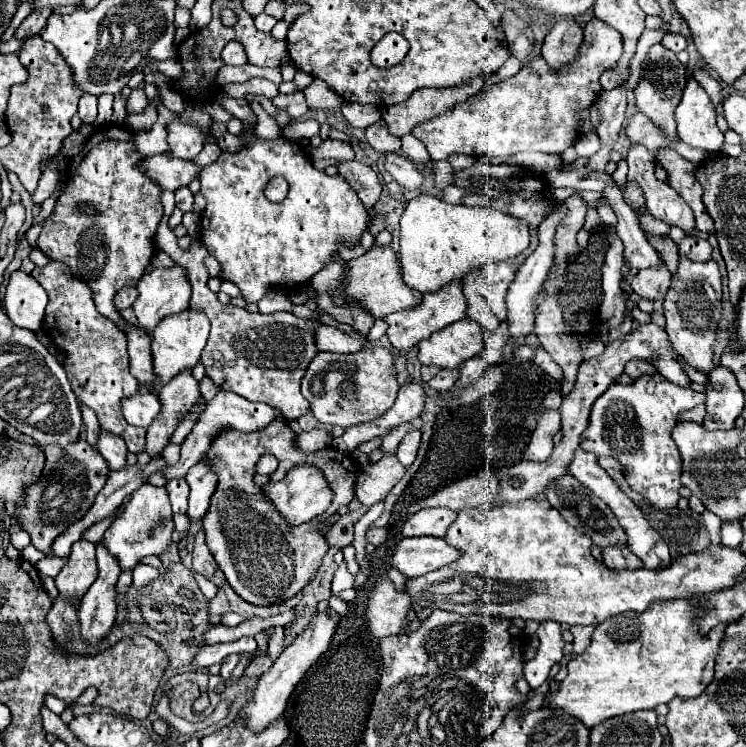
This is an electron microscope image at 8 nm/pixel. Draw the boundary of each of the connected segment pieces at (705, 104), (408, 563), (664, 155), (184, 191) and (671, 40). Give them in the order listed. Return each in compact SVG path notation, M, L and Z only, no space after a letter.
M688 79L682 101L676 107L678 137L690 147L718 153L724 143L722 131L716 127L716 111L706 91L696 79Z
M410 537L396 545L392 555L392 567L406 579L420 577L432 569L440 569L458 557L454 547L438 537Z
M660 149L660 151L656 151L656 157L658 157L658 165L662 169L666 169L666 173L668 173L668 185L672 189L676 189L678 195L682 195L682 199L694 211L696 229L714 231L714 223L712 223L708 211L704 211L700 183L696 181L696 175L694 175L698 167L694 163L690 163L688 159L684 159L682 155L678 155L674 149Z
M180 187L176 189L176 207L186 213L186 211L192 211L192 203L194 203L194 197L192 197L192 191L188 187Z
M668 33L668 35L662 39L662 45L664 45L666 49L678 53L686 49L687 40L683 35L672 35L672 33Z

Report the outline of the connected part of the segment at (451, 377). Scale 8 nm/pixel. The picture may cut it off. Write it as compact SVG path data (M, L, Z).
M442 369L432 381L430 381L430 387L434 387L436 391L450 391L452 385L456 383L458 379L458 371L456 369Z

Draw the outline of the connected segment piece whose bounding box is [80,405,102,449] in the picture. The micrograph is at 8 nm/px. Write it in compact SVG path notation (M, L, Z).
M80 405L80 407L82 407L82 415L84 415L84 437L86 437L88 443L92 443L92 449L96 449L98 429L102 429L102 427L100 427L100 423L98 423L98 419L96 419L92 409L88 409L84 405Z

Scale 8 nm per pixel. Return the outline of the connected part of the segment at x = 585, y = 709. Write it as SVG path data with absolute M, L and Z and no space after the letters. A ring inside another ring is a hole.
M690 599L656 603L642 615L628 611L606 619L594 629L588 649L568 663L568 675L560 691L550 695L550 707L564 709L592 729L614 715L654 709L674 697L698 697L714 677L716 655L730 623L720 623L706 635L700 635L696 623L696 607Z

